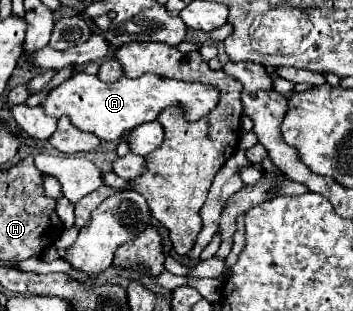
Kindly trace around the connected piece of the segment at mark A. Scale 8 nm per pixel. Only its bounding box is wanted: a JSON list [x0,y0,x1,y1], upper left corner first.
[40,73,218,141]

